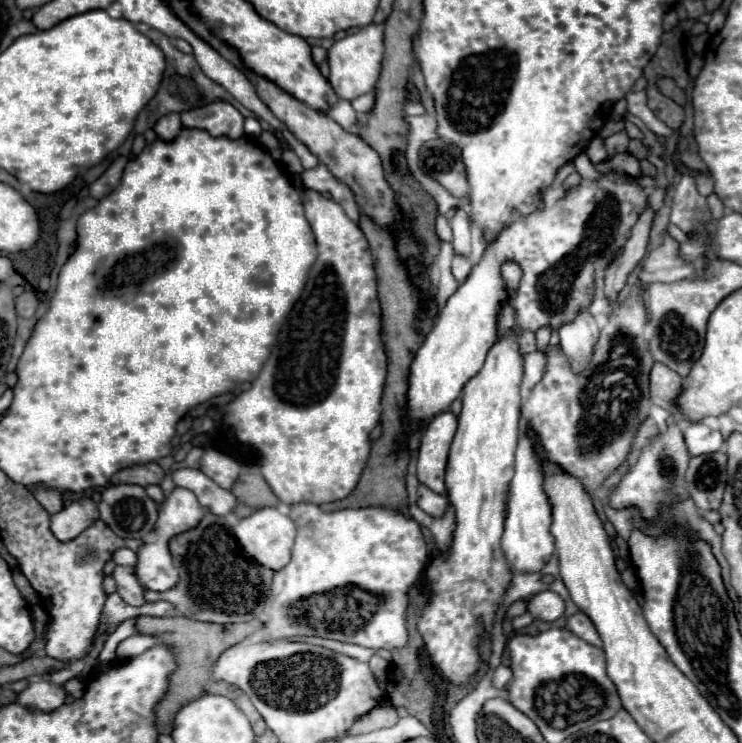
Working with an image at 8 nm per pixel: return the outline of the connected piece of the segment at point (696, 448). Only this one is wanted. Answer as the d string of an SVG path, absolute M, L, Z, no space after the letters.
M701 422L691 424L691 426L685 430L683 438L685 438L687 450L689 450L691 456L701 456L701 454L717 452L717 450L721 450L721 446L723 446L723 442L725 442L723 436L721 436L721 432L709 428L709 426L701 424Z

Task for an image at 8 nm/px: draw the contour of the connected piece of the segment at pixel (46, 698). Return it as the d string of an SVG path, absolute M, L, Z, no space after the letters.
M39 680L39 682L31 682L29 688L21 692L17 696L17 702L31 710L53 712L65 702L65 690L47 680Z

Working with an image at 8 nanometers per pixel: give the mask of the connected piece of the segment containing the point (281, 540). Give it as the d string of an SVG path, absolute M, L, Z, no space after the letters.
M261 508L245 518L239 520L239 524L233 528L239 544L247 552L247 556L255 558L259 564L263 564L269 570L279 570L289 564L291 560L291 548L295 542L295 524L289 516L281 514L277 508Z

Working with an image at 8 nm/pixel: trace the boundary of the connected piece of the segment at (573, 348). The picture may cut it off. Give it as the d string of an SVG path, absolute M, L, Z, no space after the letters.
M585 310L581 312L571 324L559 328L561 336L561 350L569 358L571 370L575 374L583 372L593 358L595 344L599 340L599 328L593 316Z

